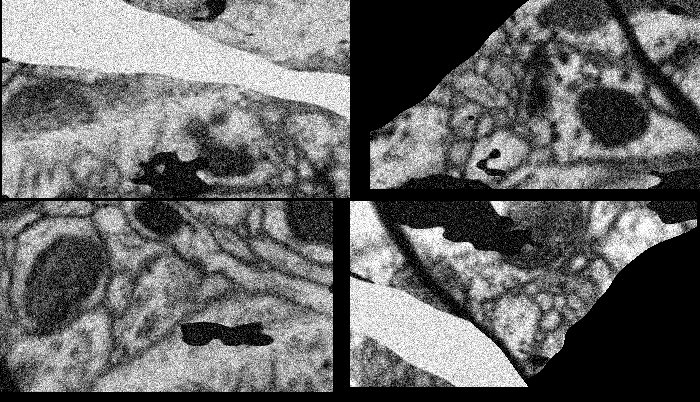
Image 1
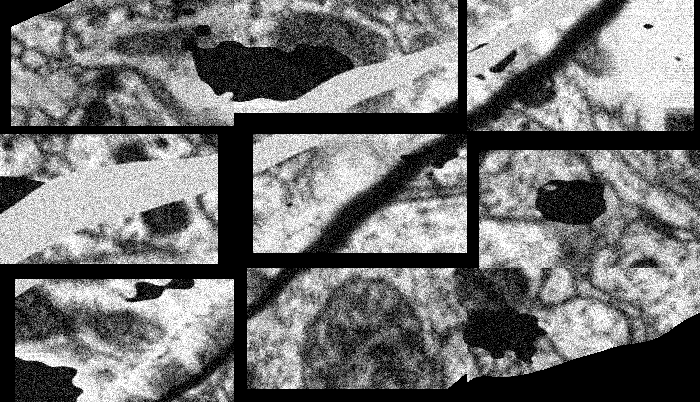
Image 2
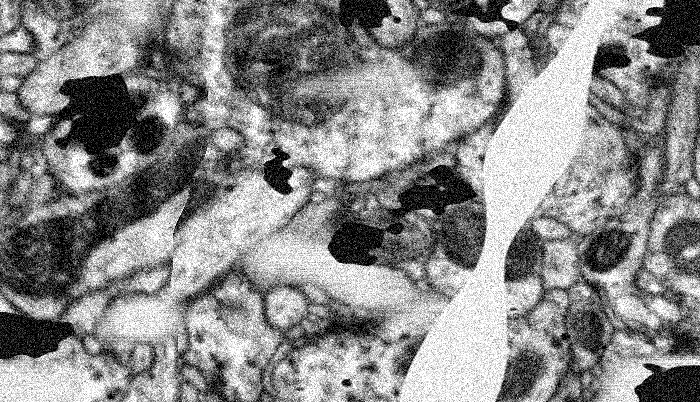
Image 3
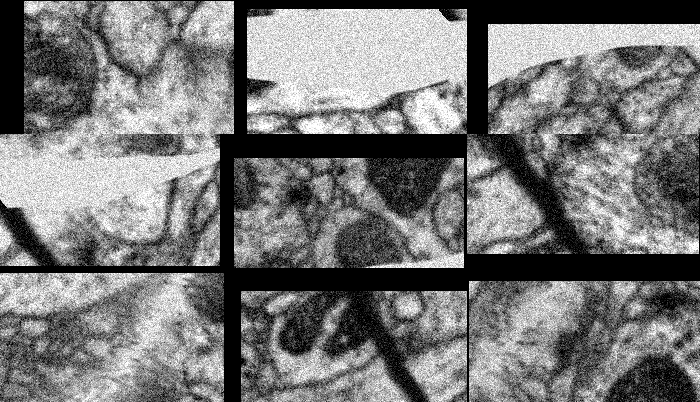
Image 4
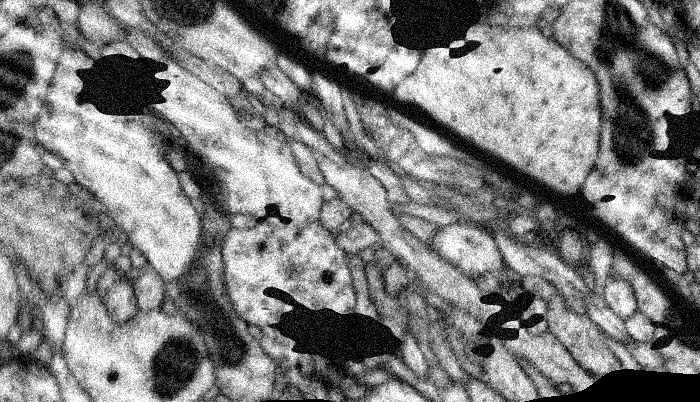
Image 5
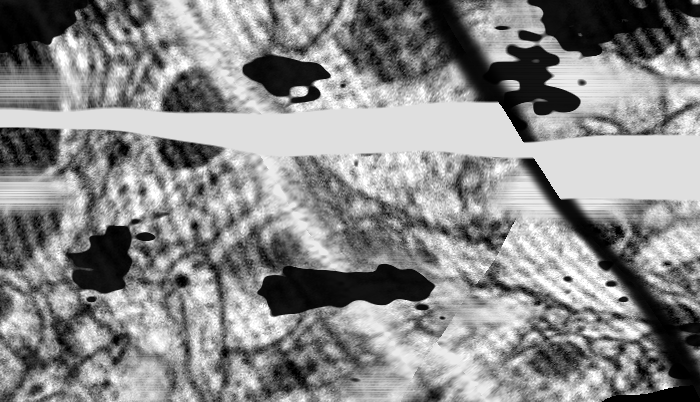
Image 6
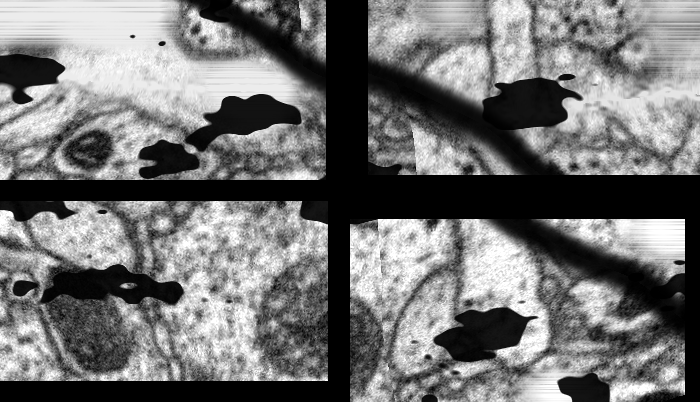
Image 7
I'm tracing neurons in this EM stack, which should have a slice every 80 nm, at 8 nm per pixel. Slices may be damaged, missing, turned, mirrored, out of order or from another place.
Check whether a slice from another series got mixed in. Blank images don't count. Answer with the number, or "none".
5

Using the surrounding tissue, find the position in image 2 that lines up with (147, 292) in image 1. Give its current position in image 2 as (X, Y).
(523, 173)

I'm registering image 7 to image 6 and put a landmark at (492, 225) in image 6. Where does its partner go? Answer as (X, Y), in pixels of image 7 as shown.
(241, 175)

